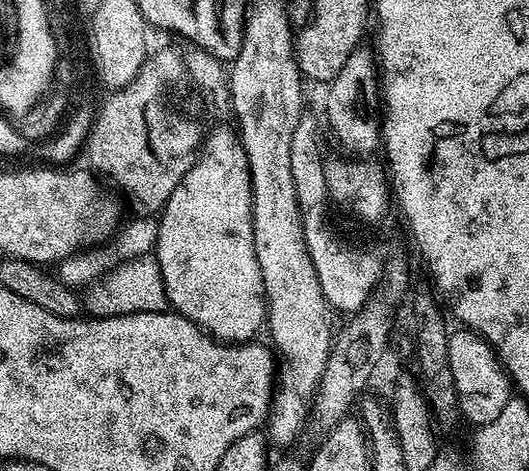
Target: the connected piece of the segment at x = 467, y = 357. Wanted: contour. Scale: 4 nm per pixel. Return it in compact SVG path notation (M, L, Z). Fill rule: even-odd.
M452 330L448 334L449 369L453 373L453 385L459 398L459 414L464 420L475 423L476 428L484 427L489 421L501 417L501 409L513 397L513 384L499 362L498 355L486 339L474 331Z

